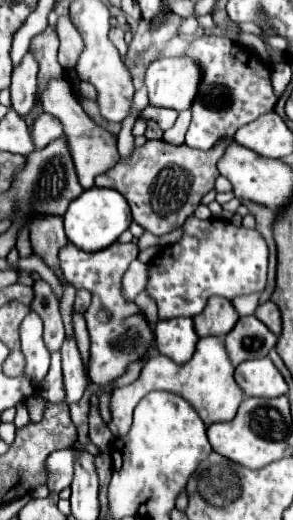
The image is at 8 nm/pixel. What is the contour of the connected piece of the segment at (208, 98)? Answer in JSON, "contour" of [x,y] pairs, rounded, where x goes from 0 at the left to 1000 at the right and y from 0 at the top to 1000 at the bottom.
{"contour":[[[693,67],[645,83],[625,110],[659,113],[686,133],[686,160],[652,202],[652,240],[631,260],[631,279],[659,287],[720,287],[754,263],[795,263],[802,252],[898,217],[925,217],[945,183],[925,163],[925,133],[850,90],[761,71]]]}

